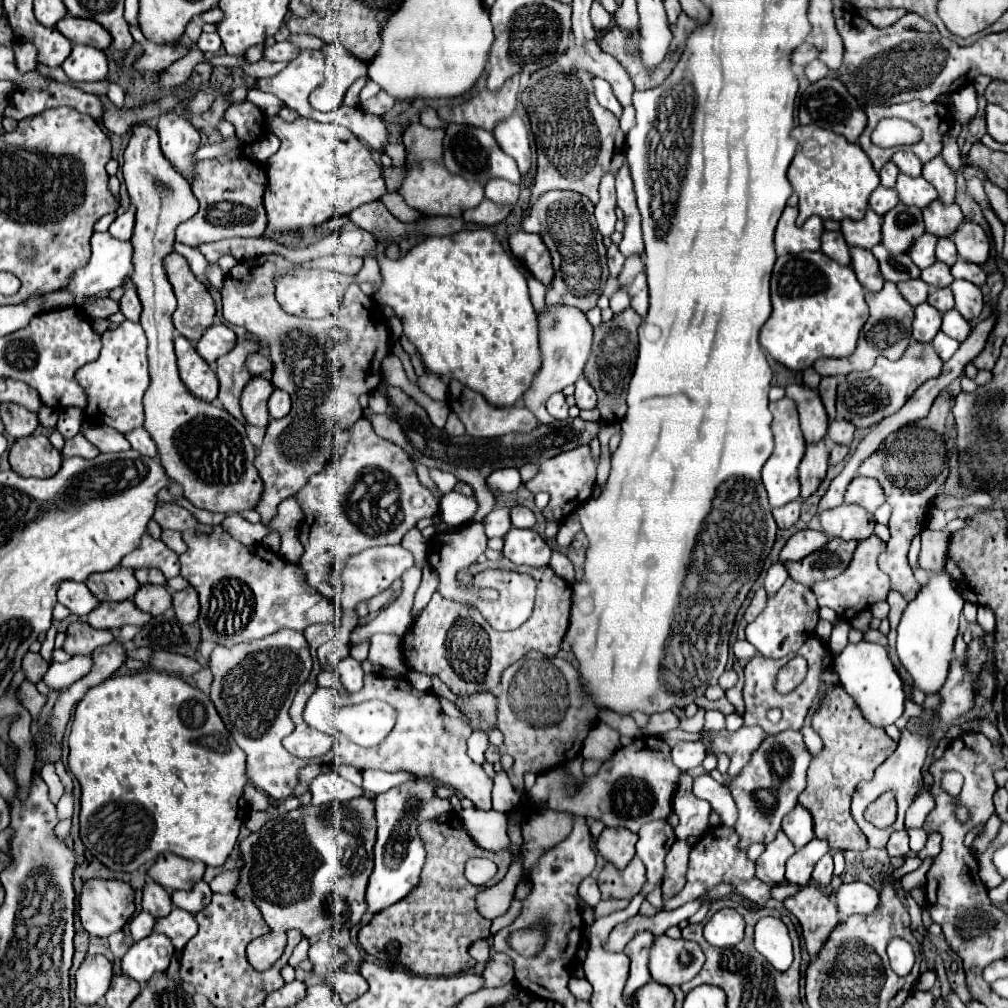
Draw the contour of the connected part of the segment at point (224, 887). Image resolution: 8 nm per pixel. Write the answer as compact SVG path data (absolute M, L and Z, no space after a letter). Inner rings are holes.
M229 869L219 873L209 885L213 893L231 893L237 881L239 881L239 869Z

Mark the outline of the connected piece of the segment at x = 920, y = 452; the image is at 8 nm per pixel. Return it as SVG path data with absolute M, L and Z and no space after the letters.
M939 395L925 419L905 425L903 429L891 433L887 441L881 445L881 449L877 449L859 467L859 475L875 477L881 483L881 487L885 489L887 503L893 507L893 515L889 521L891 539L887 541L887 549L879 555L879 567L891 577L891 591L901 593L905 601L915 599L915 595L921 589L907 561L911 539L925 527L927 507L931 505L933 497L937 495L939 487L945 483L949 475L945 459L945 419L949 415L951 403L953 399L949 395Z

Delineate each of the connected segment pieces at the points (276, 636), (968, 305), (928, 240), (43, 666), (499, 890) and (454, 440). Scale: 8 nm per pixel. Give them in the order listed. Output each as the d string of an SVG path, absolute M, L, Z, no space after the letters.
M283 629L283 631L277 631L269 637L263 637L263 639L251 641L251 643L239 643L233 649L215 647L211 653L209 669L213 673L209 697L211 697L217 713L221 715L225 727L235 737L237 745L247 753L247 767L245 767L247 771L245 773L249 777L249 783L255 789L265 791L273 799L291 797L291 789L297 785L297 771L309 763L317 763L317 759L309 761L309 759L293 757L281 745L281 739L293 731L293 721L289 719L289 707L295 697L295 691L311 673L311 655L309 655L309 647L307 647L303 633Z
M953 281L951 283L951 291L955 295L955 309L967 319L977 319L981 315L983 309L983 295L981 289L969 281Z
M925 233L913 243L913 247L909 249L909 257L919 269L927 269L929 265L935 263L935 247L937 247L937 237Z
M27 653L23 657L23 665L21 665L25 679L31 683L39 683L43 679L43 675L47 673L47 667L49 667L49 663L37 653Z
M521 855L519 861L513 863L513 867L509 869L509 873L505 875L503 881L499 881L495 887L487 887L483 889L476 898L477 909L483 917L487 919L495 919L499 915L503 915L513 899L513 891L515 885L519 883L519 879L523 877L523 863L521 863Z
M389 387L389 401L393 407L393 417L401 425L405 437L409 439L413 447L413 455L417 463L423 463L429 469L441 469L453 473L463 483L471 485L477 497L485 495L485 477L493 473L495 469L503 467L519 467L523 463L539 463L545 459L551 459L559 455L561 451L569 451L579 445L589 445L593 437L597 437L599 423L577 419L565 419L565 421L553 421L549 425L539 425L531 435L501 435L499 439L475 439L471 435L463 437L449 437L443 429L433 427L429 421L425 409L415 403L407 393L403 393L399 387Z

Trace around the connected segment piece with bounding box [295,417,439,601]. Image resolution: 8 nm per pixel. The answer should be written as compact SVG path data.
M361 417L355 421L355 425L341 429L335 427L335 455L329 465L321 471L311 475L311 479L295 493L295 499L299 499L299 505L303 507L303 523L299 525L299 541L305 547L305 553L301 557L299 567L309 575L309 585L319 591L319 595L325 595L331 601L339 601L341 583L329 579L329 571L335 561L345 561L349 555L355 555L363 549L377 547L377 545L395 545L401 543L403 535L417 525L419 519L433 517L439 511L439 505L429 489L425 489L415 473L415 465L409 459L407 451L399 445L379 437L369 419Z

